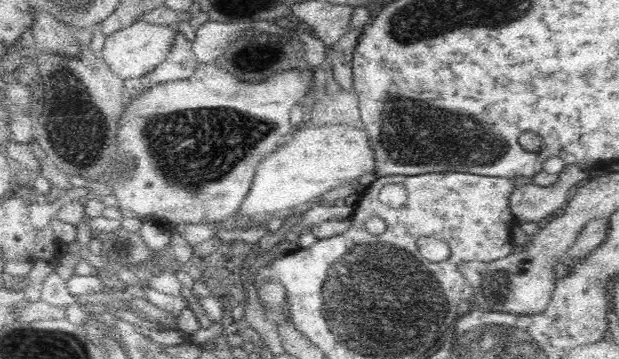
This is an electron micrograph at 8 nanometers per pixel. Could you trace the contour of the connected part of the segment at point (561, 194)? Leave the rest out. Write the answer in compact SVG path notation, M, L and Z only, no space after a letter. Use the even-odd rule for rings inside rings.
M564 167L558 181L547 187L525 184L514 188L509 205L514 220L519 223L539 222L549 215L557 215L568 201L568 190L587 179L592 167Z

